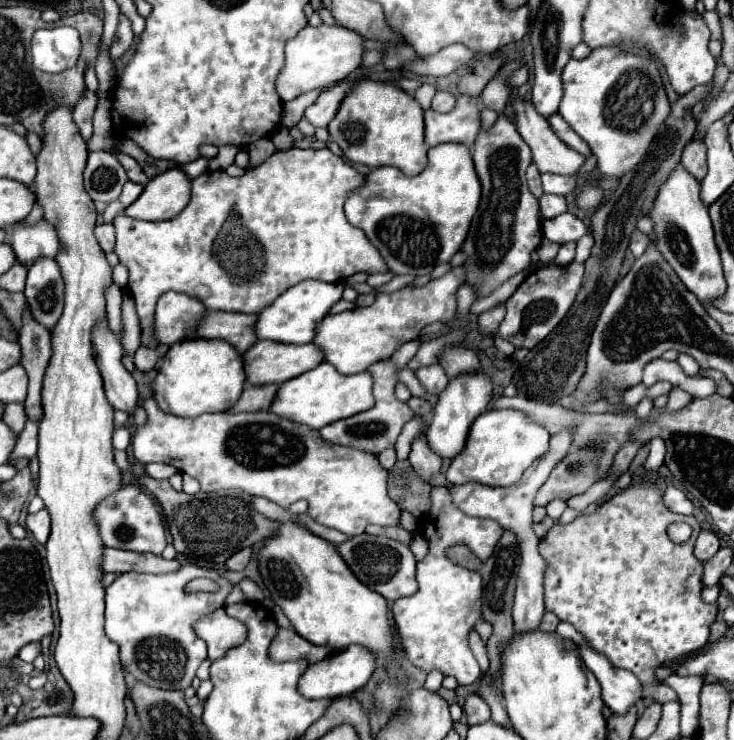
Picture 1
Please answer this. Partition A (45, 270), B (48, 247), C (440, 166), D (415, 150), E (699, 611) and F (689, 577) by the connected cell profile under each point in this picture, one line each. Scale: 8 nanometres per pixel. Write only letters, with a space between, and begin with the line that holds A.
A
B
C
D
E F

